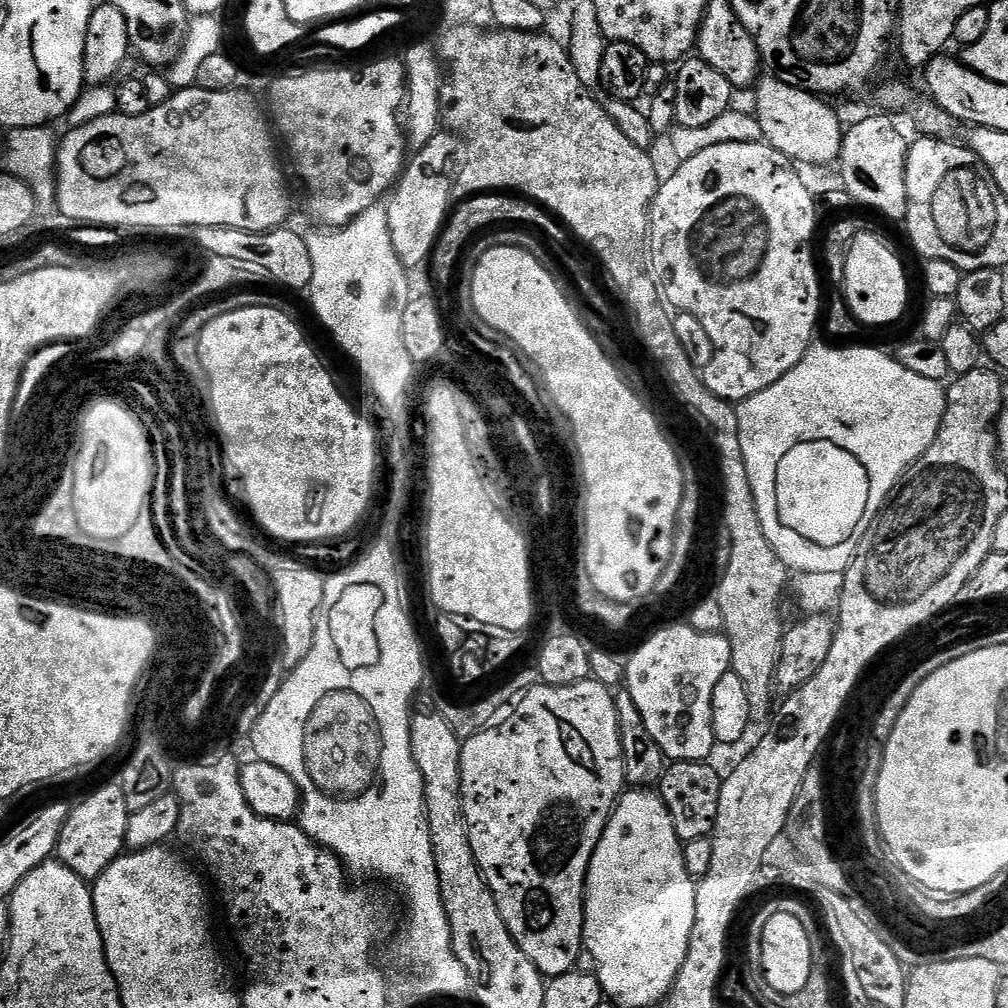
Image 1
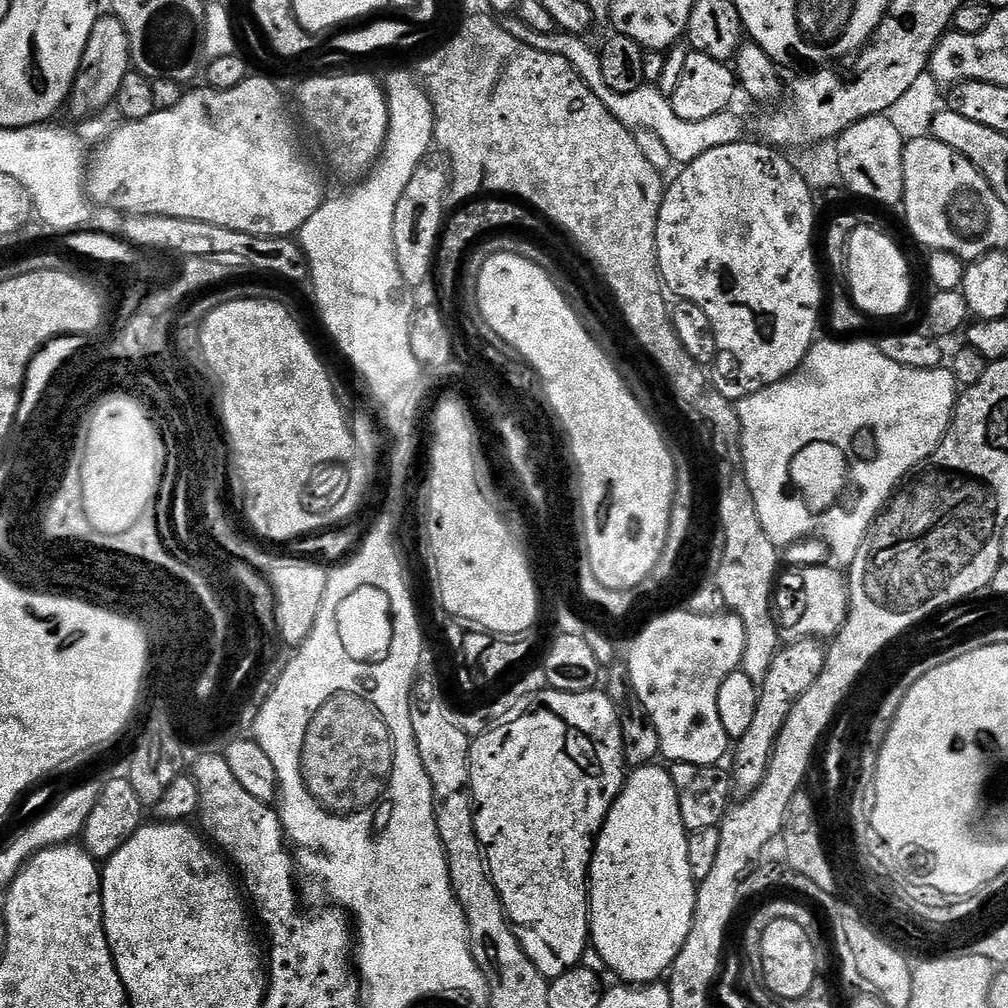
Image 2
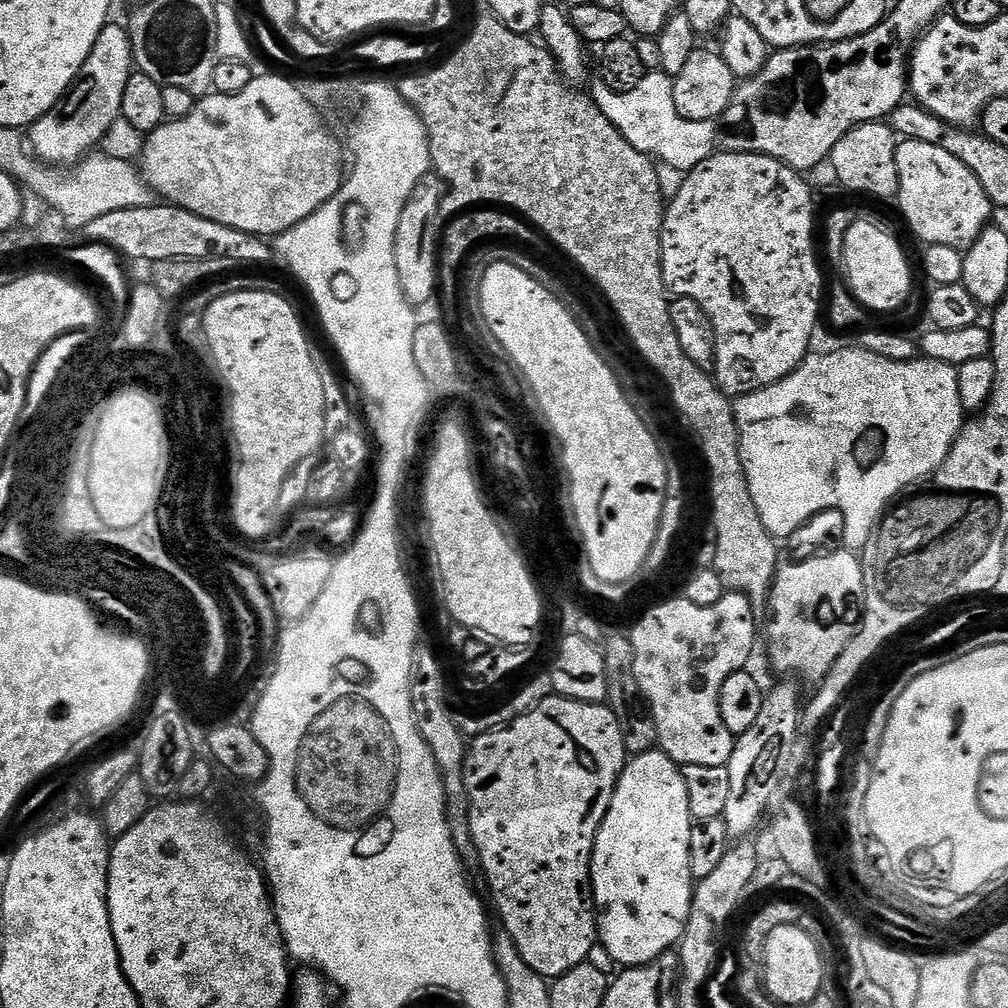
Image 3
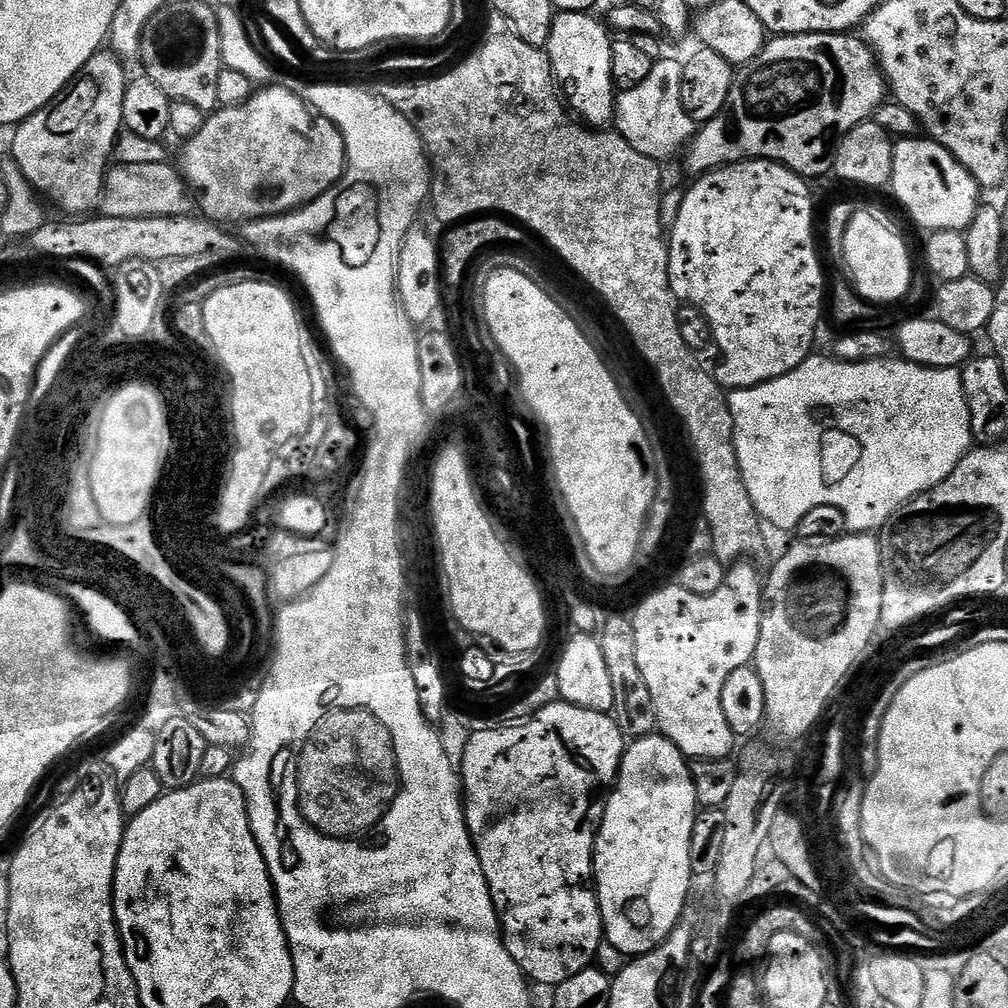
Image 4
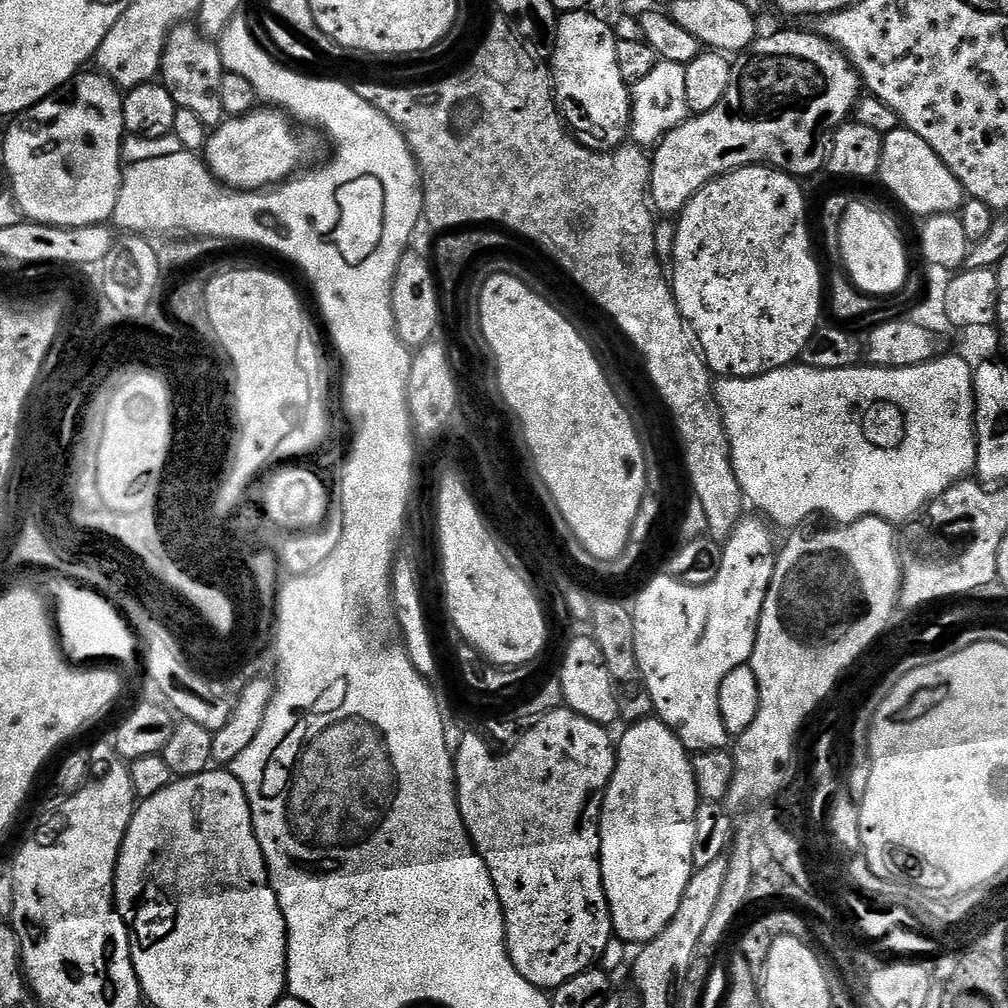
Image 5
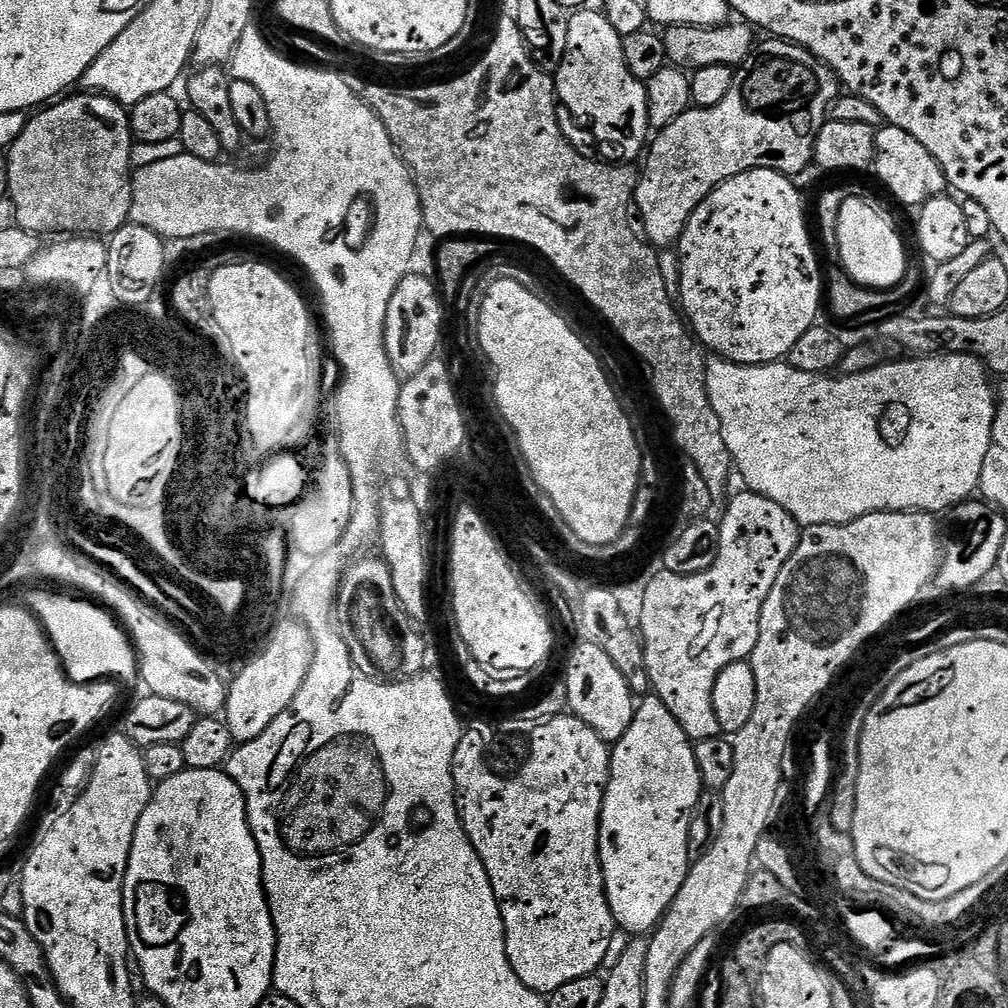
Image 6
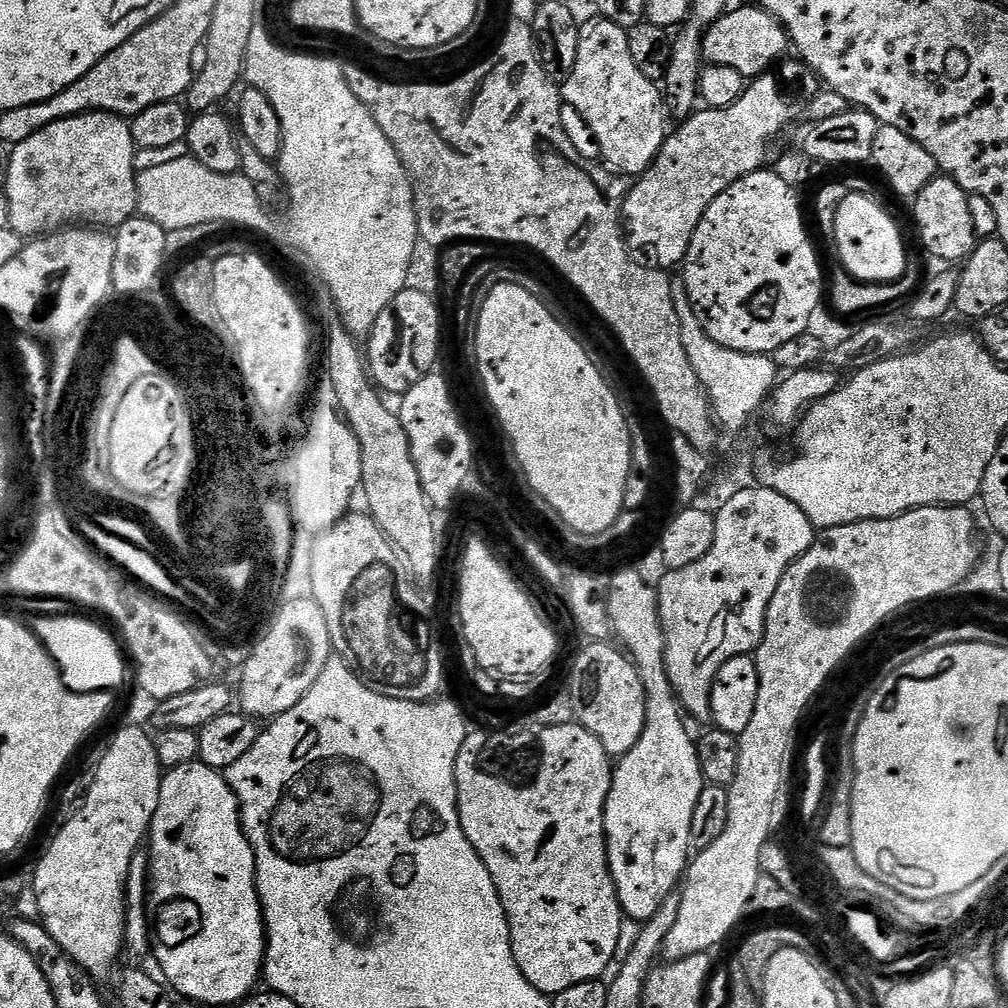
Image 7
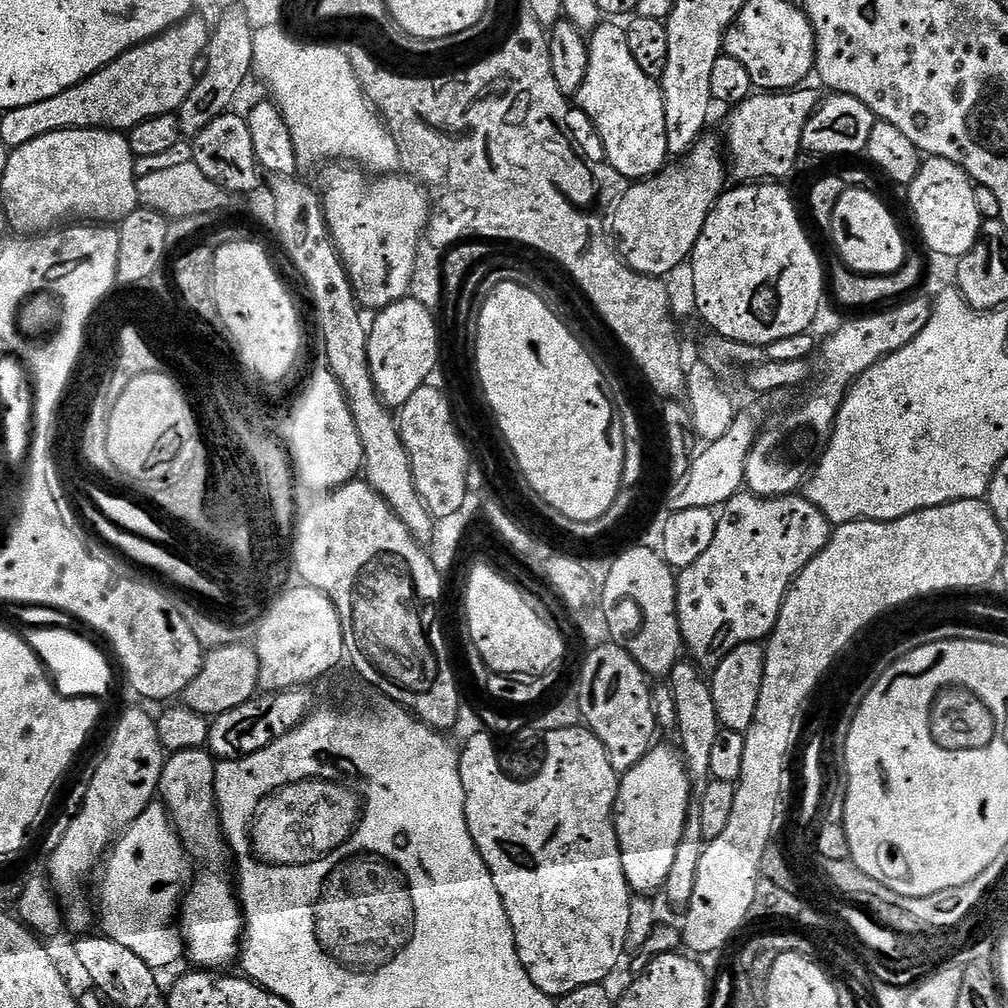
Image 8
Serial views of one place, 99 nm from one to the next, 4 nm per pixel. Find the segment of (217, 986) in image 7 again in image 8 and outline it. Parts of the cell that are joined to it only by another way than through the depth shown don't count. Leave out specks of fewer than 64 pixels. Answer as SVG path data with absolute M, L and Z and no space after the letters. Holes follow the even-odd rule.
M204 748L171 753L165 759L158 789L162 803L185 845L200 852L216 852L220 844L222 848L222 829L216 811L216 766L212 753ZM204 872L200 877L191 881L186 895L182 901L182 911L178 916L178 927L184 941L187 959L192 959L193 965L204 970L228 970L233 963L237 963L242 947L242 937L244 934L244 913L240 906L240 897L228 885L228 880L224 876L219 876L216 872Z

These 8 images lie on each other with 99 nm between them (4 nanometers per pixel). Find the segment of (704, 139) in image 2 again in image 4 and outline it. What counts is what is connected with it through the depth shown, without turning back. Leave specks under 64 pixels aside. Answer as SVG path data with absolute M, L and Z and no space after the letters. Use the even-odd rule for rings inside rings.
M661 58L652 65L650 78L634 90L620 92L616 98L615 131L620 133L638 154L657 162L665 162L671 156L679 157L691 144L698 125L686 114L682 106L679 87L674 86L674 68L668 58Z

